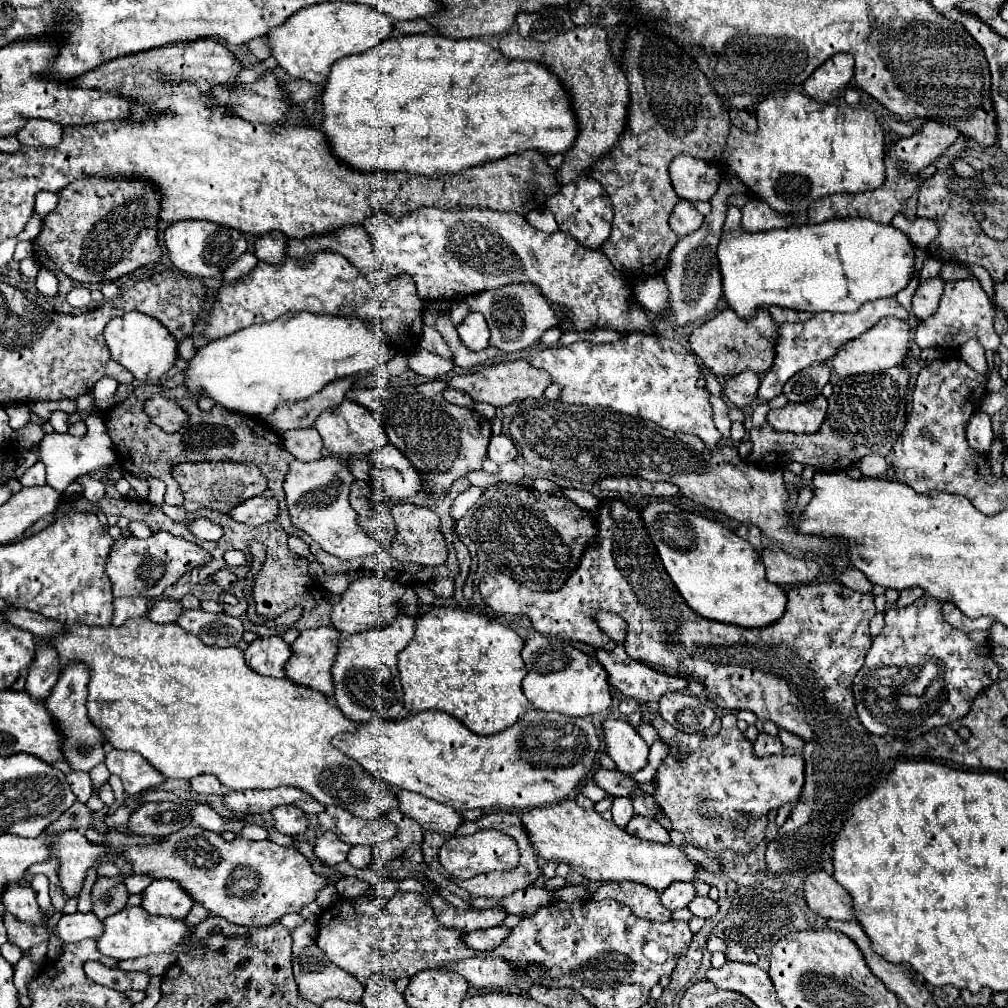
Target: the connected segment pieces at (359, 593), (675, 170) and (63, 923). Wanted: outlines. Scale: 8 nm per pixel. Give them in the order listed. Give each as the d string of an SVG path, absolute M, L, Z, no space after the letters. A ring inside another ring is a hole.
M376 573L352 581L344 595L332 597L332 605L334 605L332 625L338 631L344 631L348 635L376 629L382 625L390 625L400 615L408 615L408 617L418 619L418 613L420 613L420 599L410 585L396 583L396 581L392 581L388 577L380 577Z
M678 155L672 159L670 179L678 197L688 201L712 199L720 183L718 167L692 155Z
M94 913L62 915L58 921L58 937L64 943L78 943L82 939L98 939L104 923Z

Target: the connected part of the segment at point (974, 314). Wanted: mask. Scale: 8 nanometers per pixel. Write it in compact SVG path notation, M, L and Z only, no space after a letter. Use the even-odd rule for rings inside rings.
M964 279L946 283L938 311L918 321L914 341L920 349L924 347L962 347L970 337L978 337L985 351L996 352L1001 344L1000 336L994 331L994 305L988 299L986 291L980 287L978 279Z

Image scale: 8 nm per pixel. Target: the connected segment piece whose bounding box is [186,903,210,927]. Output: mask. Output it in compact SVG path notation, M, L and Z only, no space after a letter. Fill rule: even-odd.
M194 903L194 905L192 905L192 909L188 911L188 917L186 917L186 919L188 919L188 925L196 927L196 925L198 925L200 921L204 921L208 915L210 915L210 913L208 913L202 905L196 905L196 903Z

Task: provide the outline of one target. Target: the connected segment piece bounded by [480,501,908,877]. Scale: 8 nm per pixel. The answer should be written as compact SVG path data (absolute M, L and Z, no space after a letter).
M622 501L606 503L594 513L598 521L596 541L590 543L586 553L580 559L578 569L568 577L568 585L562 585L558 591L536 593L520 583L512 581L502 573L488 573L480 581L482 601L494 609L496 613L518 615L524 613L530 617L532 627L542 635L556 635L568 641L588 643L596 649L614 649L618 643L608 637L596 623L598 611L608 611L620 615L628 623L628 633L624 639L626 653L652 667L660 673L696 679L706 685L710 701L714 701L720 709L736 709L736 711L752 711L758 719L774 721L786 731L796 733L804 739L804 761L806 761L806 783L802 795L792 809L786 823L778 829L774 841L766 847L766 867L772 877L790 875L796 871L804 871L822 861L824 853L832 851L832 845L848 819L848 811L856 801L872 793L876 781L882 781L890 771L890 761L902 757L904 749L908 749L906 741L896 741L890 737L876 737L860 725L856 717L856 705L852 697L852 679L860 671L864 657L870 649L872 637L868 633L868 623L876 613L874 595L858 593L848 589L842 583L816 583L816 585L800 585L788 591L788 605L780 621L760 627L760 629L744 629L740 625L724 625L722 621L708 621L706 617L696 615L686 601L680 597L676 585L668 577L636 507L628 507Z

